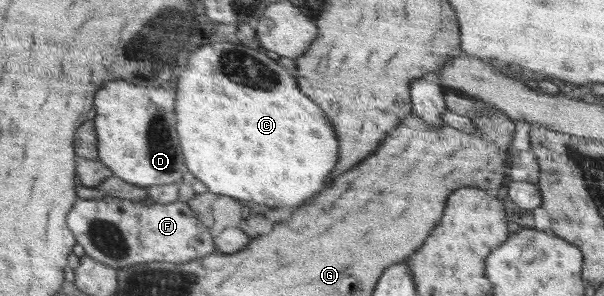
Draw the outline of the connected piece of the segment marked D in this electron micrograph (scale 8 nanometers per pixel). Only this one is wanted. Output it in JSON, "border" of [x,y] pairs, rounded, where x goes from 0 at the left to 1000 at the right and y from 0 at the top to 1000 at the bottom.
{"border":[[[207,270],[182,277],[162,318],[161,389],[156,419],[161,443],[164,537],[195,601],[248,632],[298,618],[310,581],[291,446],[288,345],[291,304],[281,284],[265,297],[235,297]]]}

